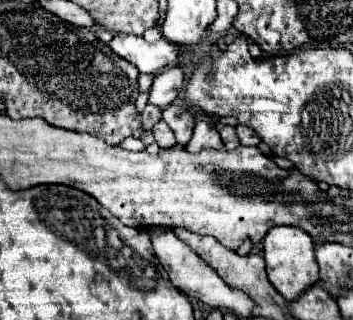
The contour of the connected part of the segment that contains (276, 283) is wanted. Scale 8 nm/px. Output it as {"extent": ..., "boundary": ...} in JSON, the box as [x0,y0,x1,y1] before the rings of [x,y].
{"extent":[264,226,318,300],"boundary":[[[276,226],[272,228],[266,238],[264,238],[264,260],[266,260],[266,272],[272,282],[272,286],[286,298],[294,300],[304,294],[304,288],[310,288],[316,284],[318,278],[318,266],[316,266],[316,256],[314,256],[314,242],[312,238],[292,226]]]}

